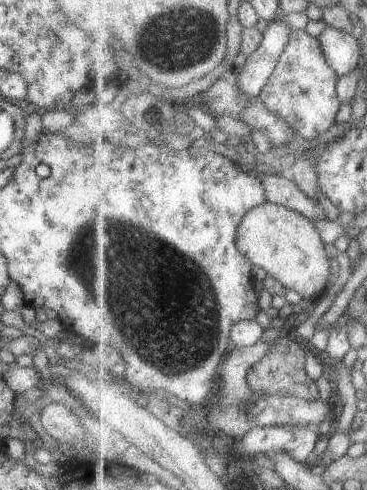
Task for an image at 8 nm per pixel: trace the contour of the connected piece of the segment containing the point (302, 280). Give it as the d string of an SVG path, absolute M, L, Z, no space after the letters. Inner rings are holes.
M267 201L252 209L241 223L237 241L241 251L255 265L278 279L288 290L298 291L307 302L316 299L330 286L333 265L327 244L313 220L286 205Z

